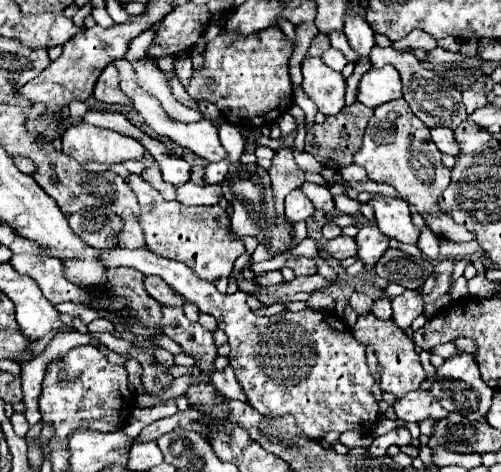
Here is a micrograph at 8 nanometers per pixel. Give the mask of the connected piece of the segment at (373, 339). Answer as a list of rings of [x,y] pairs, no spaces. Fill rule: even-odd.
[[[372,312],[362,314],[362,316],[358,316],[358,322],[354,324],[352,334],[362,344],[370,346],[376,352],[378,362],[384,368],[382,378],[380,378],[380,386],[382,386],[384,392],[392,392],[396,398],[402,398],[410,390],[418,390],[420,388],[420,384],[426,378],[426,372],[424,372],[424,368],[420,364],[420,358],[418,358],[416,350],[414,350],[414,342],[400,328],[396,328],[396,324],[392,320],[378,320]]]

